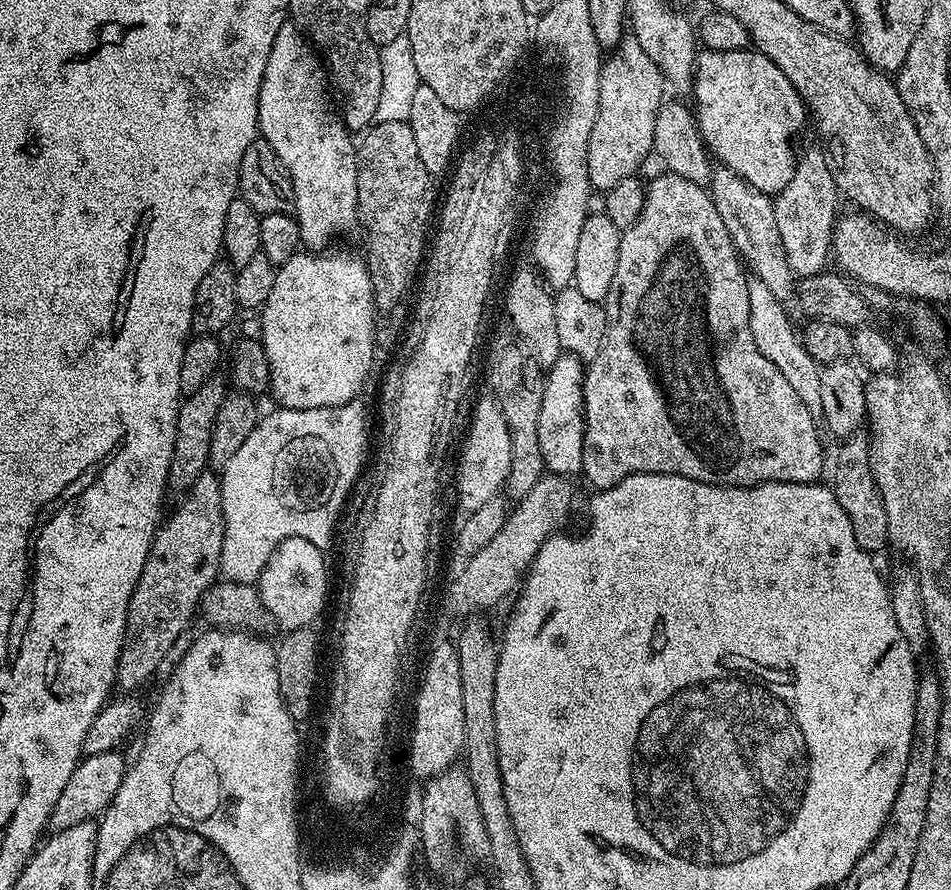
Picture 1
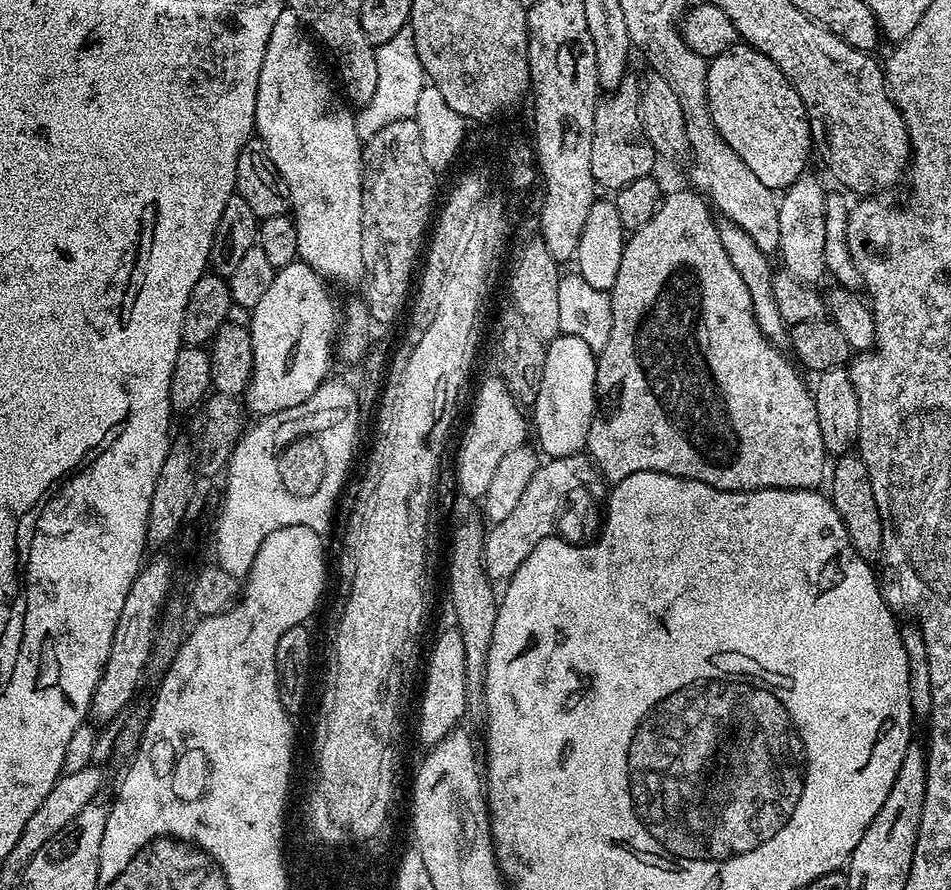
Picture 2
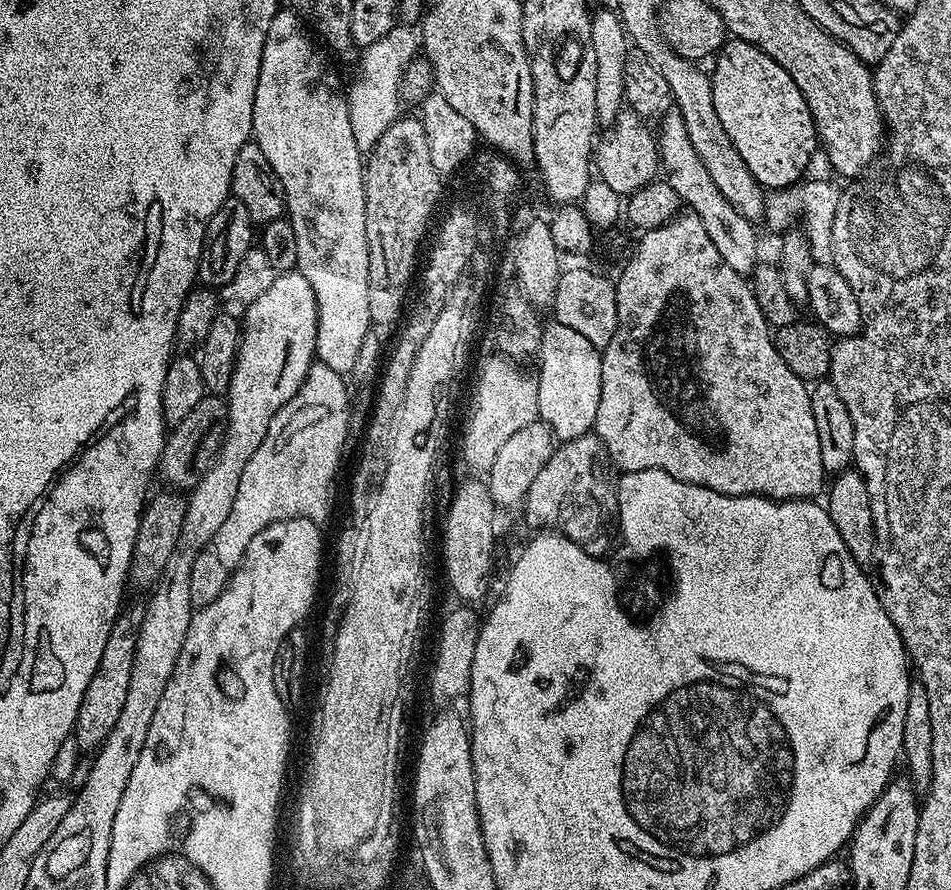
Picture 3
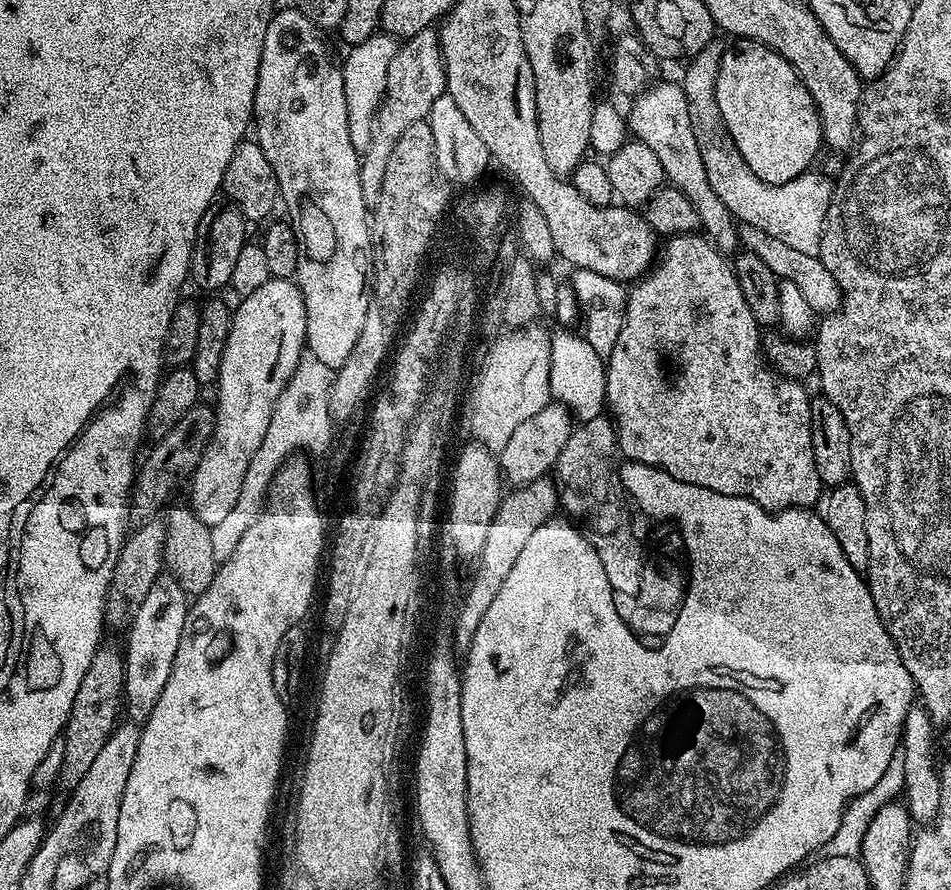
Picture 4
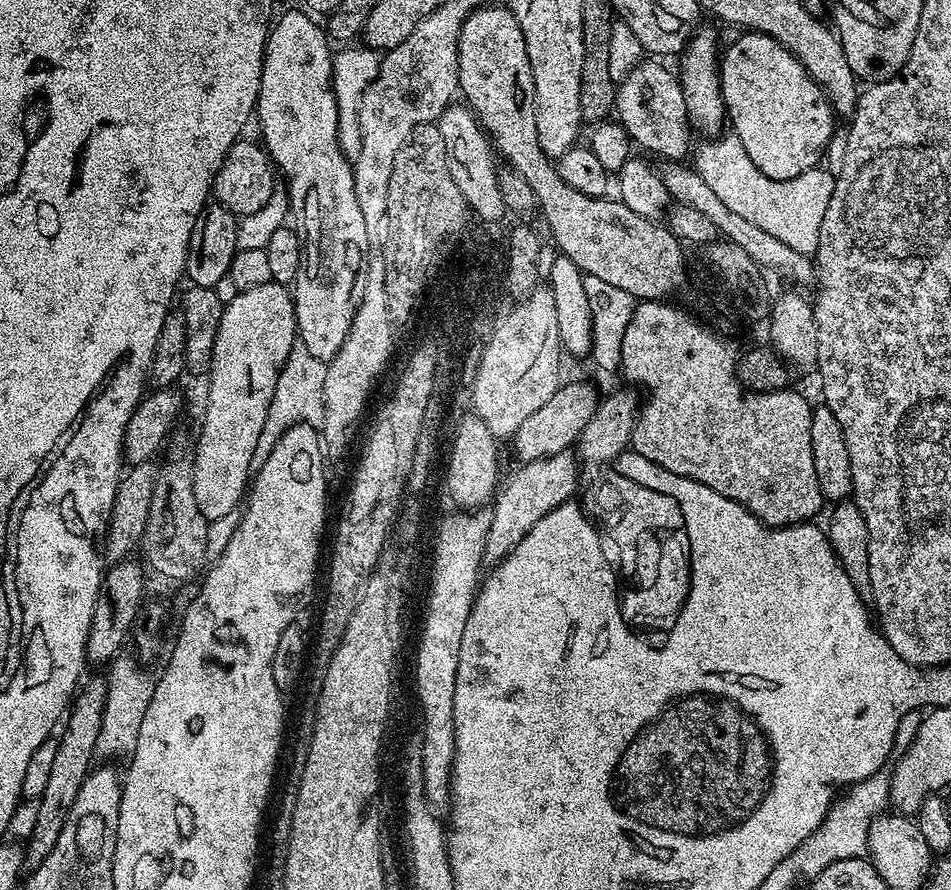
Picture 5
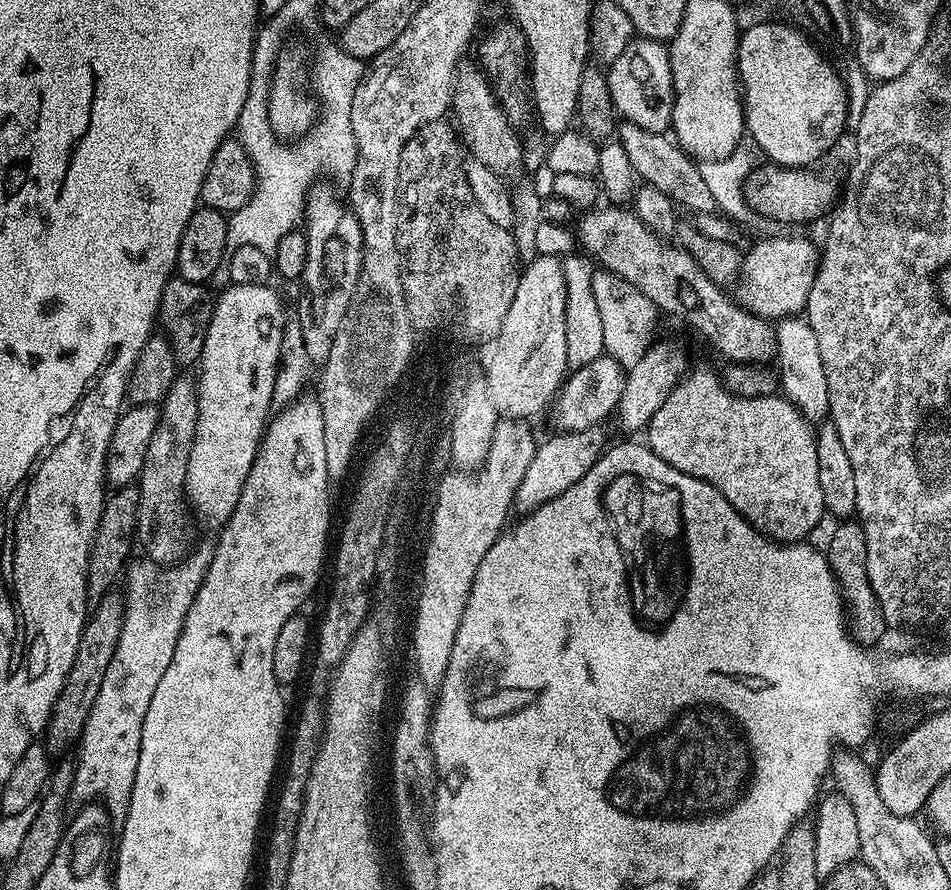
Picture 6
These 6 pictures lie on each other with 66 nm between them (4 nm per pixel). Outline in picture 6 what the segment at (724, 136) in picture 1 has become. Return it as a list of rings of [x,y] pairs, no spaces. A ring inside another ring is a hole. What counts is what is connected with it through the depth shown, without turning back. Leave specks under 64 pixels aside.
[[[761,22],[743,29],[736,51],[736,68],[740,73],[740,89],[744,102],[744,127],[747,135],[768,155],[767,159],[773,164],[779,164],[782,168],[808,168],[815,160],[820,160],[840,140],[844,127],[848,124],[848,92],[840,81],[838,73],[834,72],[823,60],[821,54],[794,28],[786,24],[768,24]]]

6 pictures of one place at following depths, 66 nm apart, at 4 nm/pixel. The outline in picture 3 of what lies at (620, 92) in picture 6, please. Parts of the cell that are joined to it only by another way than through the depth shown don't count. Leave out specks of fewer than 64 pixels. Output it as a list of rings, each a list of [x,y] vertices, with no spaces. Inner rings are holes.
[[[669,110],[659,117],[658,124],[659,163],[668,184],[674,186],[674,194],[678,194],[681,205],[691,215],[697,216],[702,226],[706,226],[706,234],[710,234],[714,247],[718,254],[722,254],[723,260],[732,269],[738,270],[738,274],[745,278],[751,277],[761,259],[760,240],[756,237],[757,225],[738,214],[738,210],[734,210],[734,206],[730,206],[730,202],[722,198],[722,190],[714,186],[714,178],[710,178],[706,166],[702,166],[702,158],[698,158],[698,154],[694,152],[686,122],[682,122],[682,114]]]

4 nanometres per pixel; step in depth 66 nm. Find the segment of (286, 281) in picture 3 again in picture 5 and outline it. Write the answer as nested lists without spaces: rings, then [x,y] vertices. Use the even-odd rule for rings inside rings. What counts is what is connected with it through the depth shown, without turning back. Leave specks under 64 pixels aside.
[[[273,282],[245,288],[235,295],[225,303],[218,338],[214,338],[212,366],[206,380],[208,405],[200,441],[194,444],[194,498],[210,504],[212,521],[223,517],[220,508],[228,508],[228,500],[245,499],[254,472],[254,450],[262,426],[266,426],[266,410],[270,410],[270,398],[274,398],[278,374],[290,346],[298,342],[296,304],[285,285]]]

